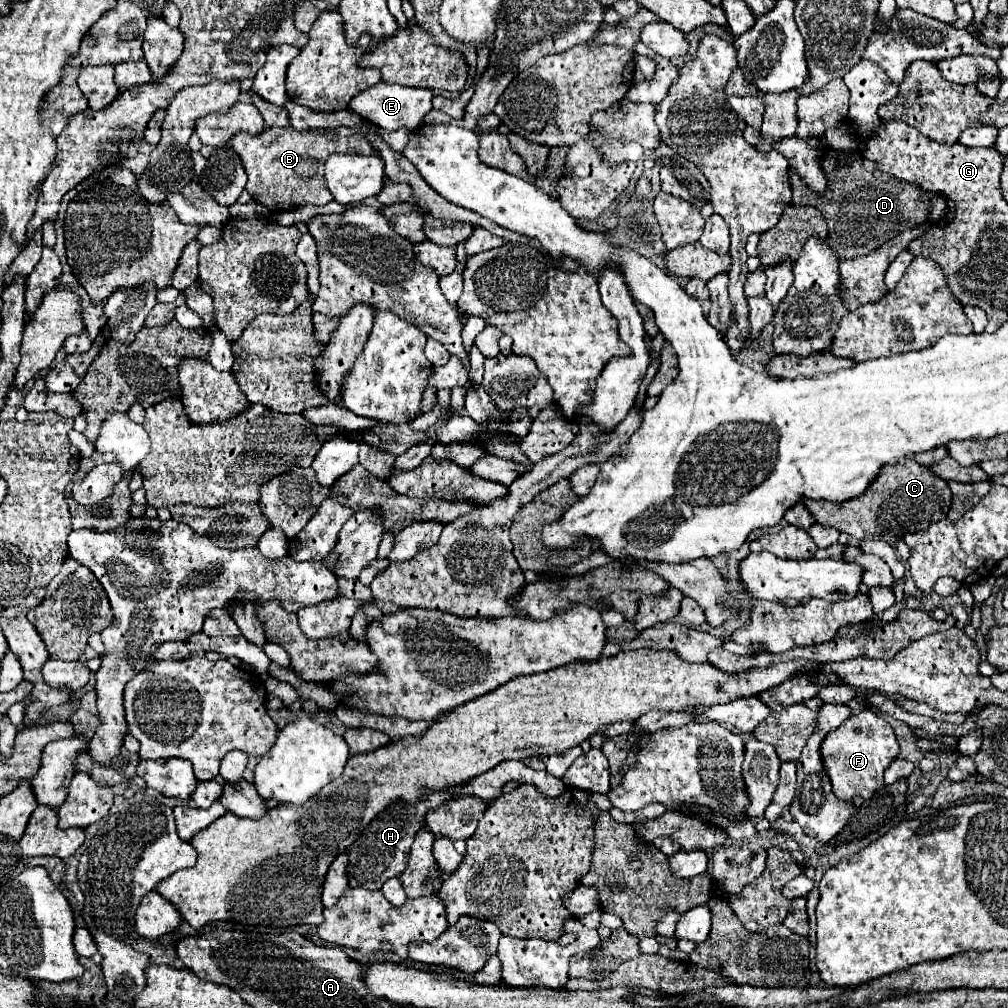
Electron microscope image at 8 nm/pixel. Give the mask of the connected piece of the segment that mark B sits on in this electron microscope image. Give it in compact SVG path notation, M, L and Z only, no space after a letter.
M369 121L369 125L365 127L329 129L329 137L325 135L325 131L313 131L313 129L297 131L293 127L269 127L257 135L239 131L237 135L233 135L229 143L233 145L233 149L243 161L243 167L249 177L245 189L253 195L253 199L273 211L285 211L291 207L325 205L333 201L333 197L329 195L329 189L325 187L325 179L323 179L325 159L331 153L379 155L379 151L367 139L369 131L375 131L377 135L381 135L381 139L389 143L393 151L399 151L399 153L403 153L403 147L407 145L409 133L411 133L411 129L407 127L401 127L397 131L387 131Z

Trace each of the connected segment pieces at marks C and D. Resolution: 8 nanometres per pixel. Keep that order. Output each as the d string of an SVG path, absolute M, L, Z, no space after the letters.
M903 457L895 465L885 465L867 487L867 491L855 499L849 499L845 503L833 503L805 497L803 503L817 523L825 527L837 527L839 531L845 531L861 541L869 537L881 537L885 533L905 537L907 533L927 529L931 523L947 517L947 511L951 507L951 491L947 481L931 473L929 467L919 465L911 457Z
M827 149L825 155L821 157L821 169L827 177L827 189L823 195L811 191L805 185L805 181L797 175L797 171L789 169L793 203L813 205L821 211L829 227L829 243L833 243L833 249L837 251L837 255L841 255L843 261L853 259L857 255L867 255L881 243L889 241L893 235L905 231L907 227L915 227L921 221L927 221L933 205L929 195L939 197L939 193L923 191L919 185L901 181L883 171L867 171L863 167L861 151L857 149L855 151Z

